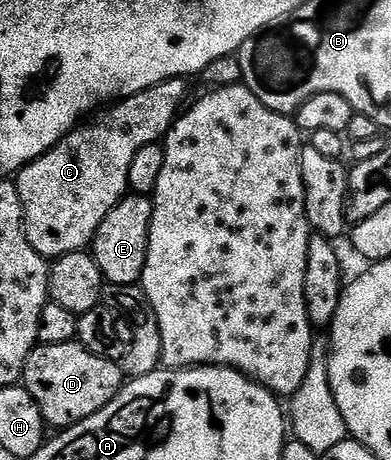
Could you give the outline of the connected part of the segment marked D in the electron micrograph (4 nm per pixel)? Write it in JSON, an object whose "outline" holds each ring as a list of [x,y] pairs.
{"outline":[[[79,341],[37,345],[24,365],[22,385],[34,396],[49,427],[67,428],[102,412],[126,384],[123,365],[90,352]]]}

